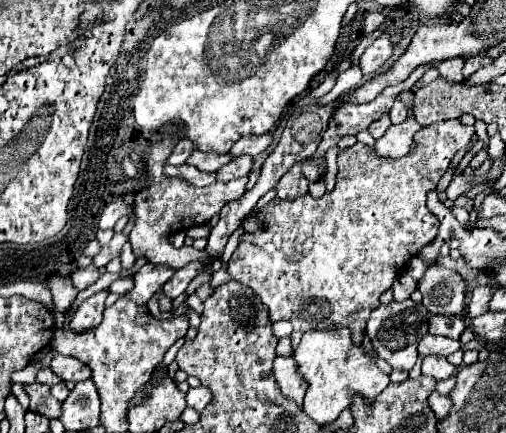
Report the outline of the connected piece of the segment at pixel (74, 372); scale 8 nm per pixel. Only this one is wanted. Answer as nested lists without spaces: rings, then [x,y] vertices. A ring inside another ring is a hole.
[[[50,347],[48,351],[52,355],[52,363],[50,363],[50,369],[62,377],[64,381],[72,381],[72,383],[78,383],[78,381],[84,381],[90,377],[90,369],[74,359],[74,357],[66,357],[66,355],[58,355],[58,351],[54,347]]]

